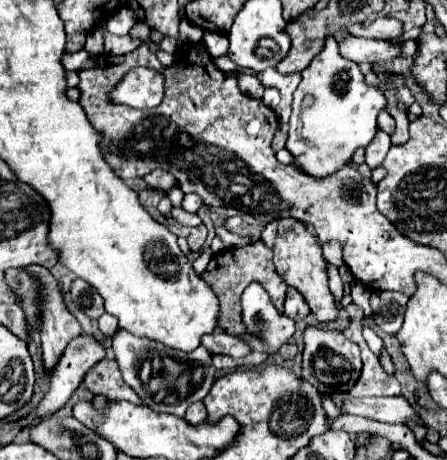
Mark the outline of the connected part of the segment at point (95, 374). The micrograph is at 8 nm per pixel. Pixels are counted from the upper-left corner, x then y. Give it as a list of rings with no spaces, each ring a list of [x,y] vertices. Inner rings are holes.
[[[104,359],[94,369],[90,369],[90,373],[86,373],[84,377],[84,385],[88,387],[90,393],[104,395],[112,403],[118,403],[118,401],[130,401],[136,405],[140,403],[134,389],[130,389],[130,385],[122,381],[120,369],[114,359]]]

